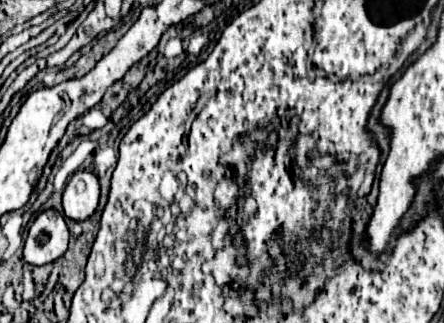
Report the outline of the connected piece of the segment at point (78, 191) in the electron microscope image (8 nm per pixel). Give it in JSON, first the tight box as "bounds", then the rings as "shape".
{"bounds":[62,171,100,221],"shape":[[[88,171],[74,173],[62,195],[64,215],[74,221],[88,219],[98,207],[98,197],[100,197],[100,185],[96,175]]]}

